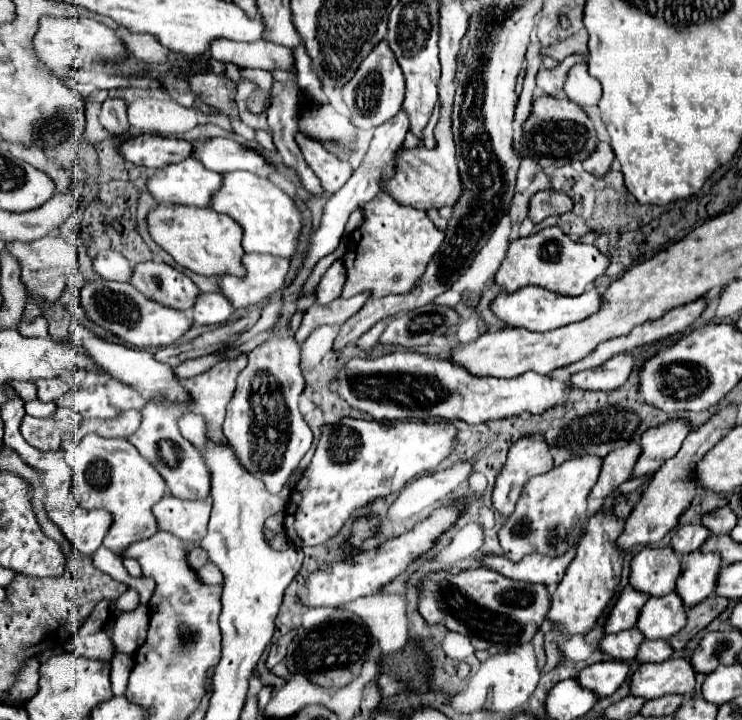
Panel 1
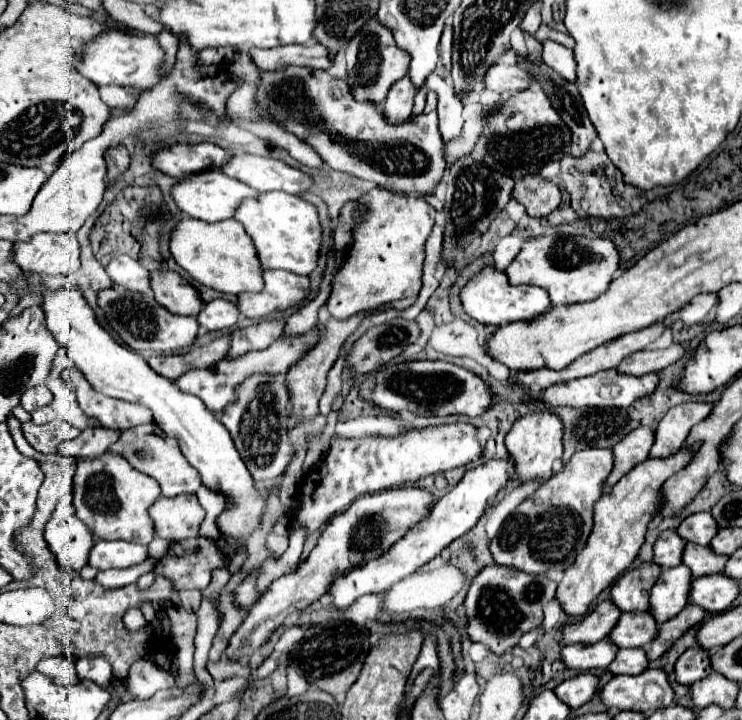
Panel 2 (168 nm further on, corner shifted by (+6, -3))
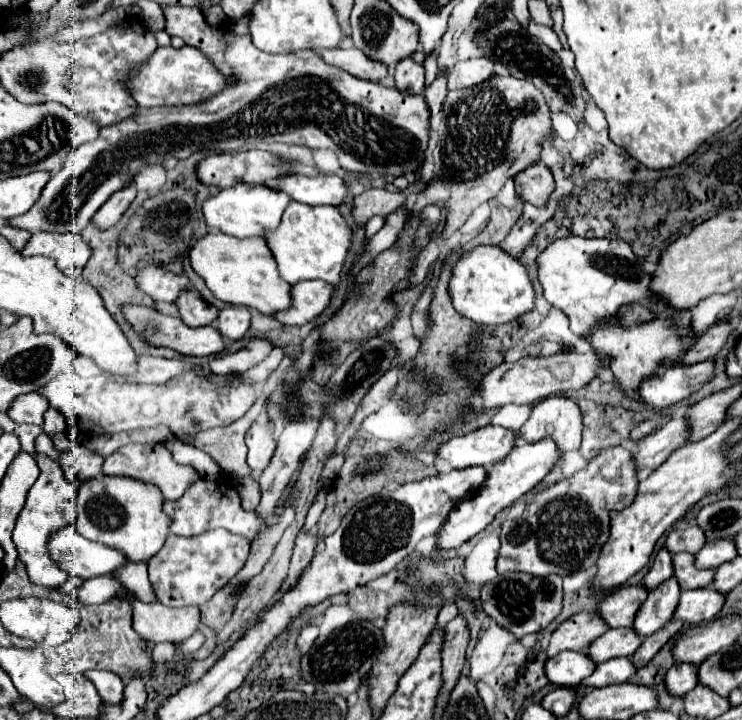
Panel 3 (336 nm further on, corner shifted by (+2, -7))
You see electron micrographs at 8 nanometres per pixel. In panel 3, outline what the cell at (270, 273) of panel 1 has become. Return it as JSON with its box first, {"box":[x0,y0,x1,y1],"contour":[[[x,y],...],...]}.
{"box":[274,280,334,326],"contour":[[[304,280],[304,282],[292,284],[290,308],[280,310],[274,318],[280,324],[286,322],[290,326],[302,326],[310,322],[312,318],[322,314],[322,310],[328,306],[332,288],[334,288],[332,284],[320,282],[320,280]]]}

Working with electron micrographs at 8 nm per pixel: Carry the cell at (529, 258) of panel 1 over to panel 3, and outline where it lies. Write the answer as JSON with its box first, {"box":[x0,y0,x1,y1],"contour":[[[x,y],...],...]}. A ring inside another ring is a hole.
{"box":[538,236,696,396],"contour":[[[568,236],[554,240],[538,256],[538,280],[542,284],[544,298],[568,316],[570,330],[580,338],[586,338],[598,354],[612,356],[610,370],[616,374],[620,388],[628,396],[634,396],[642,380],[664,370],[664,358],[676,360],[696,340],[696,334],[690,328],[690,312],[668,310],[664,302],[656,302],[656,298],[652,298],[652,292],[648,290],[650,274],[642,268],[638,270],[630,244],[620,238],[588,240],[580,236]],[[632,302],[654,306],[652,312],[656,318],[640,326],[620,326],[614,314],[620,304]]]}

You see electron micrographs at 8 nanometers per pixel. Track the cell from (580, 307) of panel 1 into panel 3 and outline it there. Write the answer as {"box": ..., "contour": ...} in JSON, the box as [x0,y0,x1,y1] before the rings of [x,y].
{"box":[450,246,536,326],"contour":[[[478,246],[464,252],[454,266],[450,294],[454,308],[468,320],[482,326],[512,322],[528,314],[536,302],[536,292],[526,268],[498,246]]]}

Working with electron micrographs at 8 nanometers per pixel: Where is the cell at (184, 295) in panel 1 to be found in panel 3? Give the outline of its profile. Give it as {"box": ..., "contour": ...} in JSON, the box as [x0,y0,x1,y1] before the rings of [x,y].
{"box":[174,290,218,326],"contour":[[[182,290],[174,300],[178,308],[178,316],[188,326],[208,326],[216,320],[218,310],[208,304],[198,290]]]}

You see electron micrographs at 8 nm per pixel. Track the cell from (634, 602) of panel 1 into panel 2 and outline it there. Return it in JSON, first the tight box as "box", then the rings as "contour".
{"box":[560,602,620,644],"contour":[[[600,602],[588,616],[580,620],[568,620],[562,624],[560,644],[594,644],[604,640],[616,626],[620,610],[610,602]]]}

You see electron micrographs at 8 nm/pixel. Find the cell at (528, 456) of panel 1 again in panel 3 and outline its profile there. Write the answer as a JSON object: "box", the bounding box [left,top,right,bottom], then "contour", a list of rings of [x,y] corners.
{"box":[520,396,582,454],"contour":[[[550,396],[532,408],[530,418],[520,430],[524,442],[540,442],[550,438],[560,454],[580,448],[582,416],[580,408],[564,396]]]}

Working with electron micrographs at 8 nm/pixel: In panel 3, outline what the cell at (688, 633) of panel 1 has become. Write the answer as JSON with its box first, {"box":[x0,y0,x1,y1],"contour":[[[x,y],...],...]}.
{"box":[632,620,684,668],"contour":[[[672,620],[672,622],[668,622],[668,626],[660,628],[656,634],[644,638],[640,650],[636,650],[636,654],[632,656],[632,660],[636,662],[636,666],[638,666],[638,668],[646,666],[646,664],[648,664],[648,662],[662,650],[662,646],[664,646],[674,634],[680,632],[682,626],[684,626],[682,620]]]}

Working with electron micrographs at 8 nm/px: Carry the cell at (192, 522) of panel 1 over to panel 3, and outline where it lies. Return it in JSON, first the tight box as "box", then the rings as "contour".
{"box":[162,480,262,542],"contour":[[[198,480],[184,492],[182,498],[178,498],[174,502],[164,502],[162,508],[170,516],[170,532],[176,536],[196,536],[206,530],[226,528],[228,532],[240,534],[252,542],[262,528],[260,516],[256,512],[246,512],[240,506],[240,498],[228,480],[222,480],[218,484]]]}

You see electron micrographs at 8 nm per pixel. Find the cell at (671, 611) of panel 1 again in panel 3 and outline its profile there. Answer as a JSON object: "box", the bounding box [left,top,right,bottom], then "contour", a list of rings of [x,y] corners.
{"box":[588,628,642,662],"contour":[[[610,628],[606,634],[596,638],[588,654],[596,662],[606,662],[618,656],[632,656],[642,646],[642,636],[634,628]]]}

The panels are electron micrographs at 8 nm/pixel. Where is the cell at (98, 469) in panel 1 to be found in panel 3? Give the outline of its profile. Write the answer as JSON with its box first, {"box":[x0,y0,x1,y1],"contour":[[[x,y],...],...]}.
{"box":[76,474,168,560],"contour":[[[100,474],[84,482],[78,490],[76,528],[94,542],[120,550],[128,560],[150,560],[168,536],[168,516],[162,512],[162,492],[158,486],[130,476]]]}

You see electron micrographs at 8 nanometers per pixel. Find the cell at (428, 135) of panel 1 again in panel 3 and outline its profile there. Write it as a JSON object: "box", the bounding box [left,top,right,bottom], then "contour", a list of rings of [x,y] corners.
{"box":[448,58,496,90],"contour":[[[474,58],[474,60],[458,62],[448,74],[448,90],[464,90],[464,88],[484,84],[494,74],[496,74],[494,62],[488,58]]]}

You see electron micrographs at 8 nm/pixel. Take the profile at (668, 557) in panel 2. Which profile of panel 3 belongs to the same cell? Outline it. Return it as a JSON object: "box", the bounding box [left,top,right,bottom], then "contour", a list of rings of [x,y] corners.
{"box":[642,548,674,590],"contour":[[[660,548],[654,556],[654,562],[652,562],[652,568],[650,572],[644,576],[642,584],[652,590],[656,588],[660,582],[664,582],[666,578],[672,578],[674,576],[674,566],[672,566],[672,554],[668,552],[668,548]]]}

